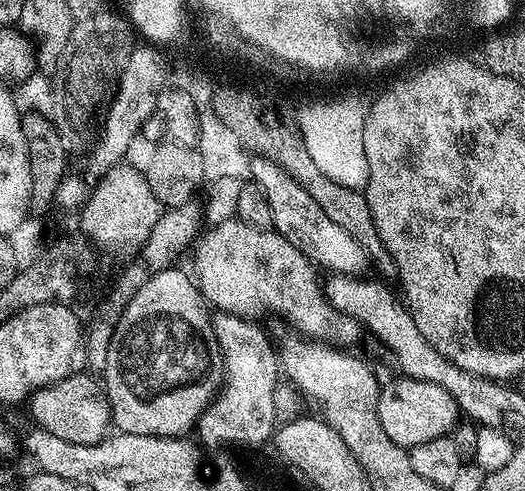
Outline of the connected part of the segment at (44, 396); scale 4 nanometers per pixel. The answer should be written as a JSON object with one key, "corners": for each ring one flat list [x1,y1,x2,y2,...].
{"corners":[[83,372,73,374,64,380,37,390,28,399,30,414,37,426,52,432,52,436,60,436,68,444,96,444,107,437,112,426,110,417,110,401,106,399,106,391,97,377]]}

